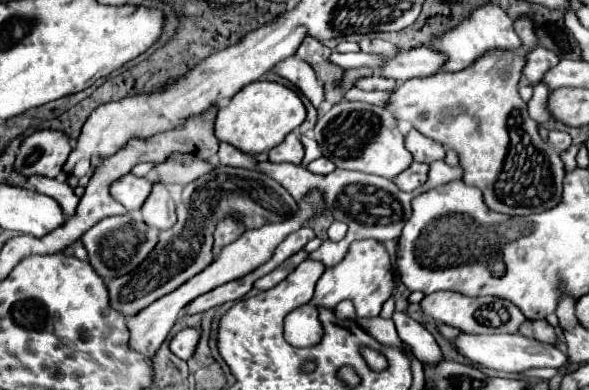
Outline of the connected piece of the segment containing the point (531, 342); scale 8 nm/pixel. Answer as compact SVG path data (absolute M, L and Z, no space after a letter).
M513 333L513 335L459 335L455 339L457 349L471 359L477 365L483 365L487 369L495 369L495 371L507 371L507 373L523 373L527 369L537 369L537 367L561 367L567 359L565 353L561 353L557 349L557 345L549 345L531 337L525 337L521 333Z

